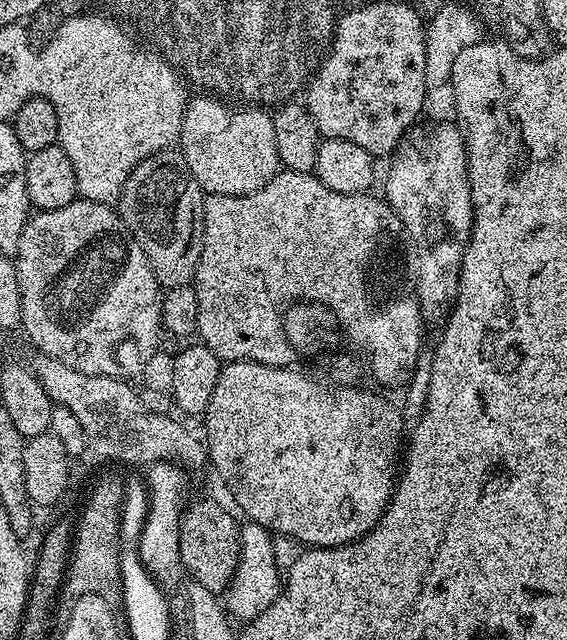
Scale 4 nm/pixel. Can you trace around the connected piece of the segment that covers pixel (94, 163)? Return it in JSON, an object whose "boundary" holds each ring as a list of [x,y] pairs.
{"boundary":[[[82,18],[64,26],[63,33],[52,43],[51,49],[44,52],[40,62],[48,62],[48,66],[52,66],[58,144],[74,164],[79,197],[85,202],[119,203],[130,172],[134,172],[142,160],[169,149],[179,139],[185,106],[181,103],[181,90],[176,78],[155,59],[134,53],[131,43],[127,43],[127,38],[116,26],[97,18]]]}

